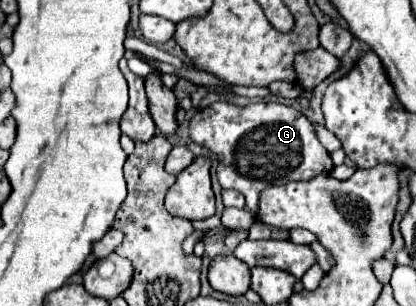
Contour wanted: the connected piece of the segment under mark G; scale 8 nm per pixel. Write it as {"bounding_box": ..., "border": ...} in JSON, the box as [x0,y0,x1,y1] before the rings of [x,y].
{"bounding_box":[190,101,332,215],"border":[[[216,101],[206,109],[196,111],[196,115],[190,119],[190,139],[218,157],[220,185],[224,189],[240,191],[246,197],[248,211],[254,215],[258,213],[258,197],[266,187],[290,181],[310,181],[324,171],[332,171],[330,153],[316,139],[312,123],[298,109],[284,103],[250,103],[246,107],[238,107],[228,101]]]}

